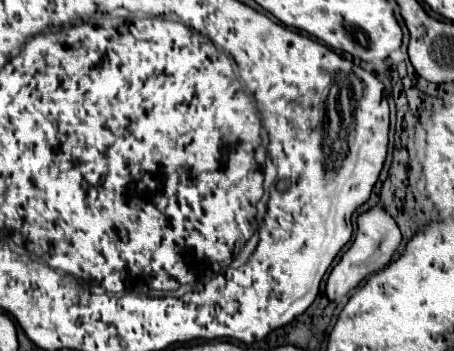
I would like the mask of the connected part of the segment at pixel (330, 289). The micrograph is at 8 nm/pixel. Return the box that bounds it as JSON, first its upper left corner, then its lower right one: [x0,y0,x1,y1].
[326,206,402,302]

